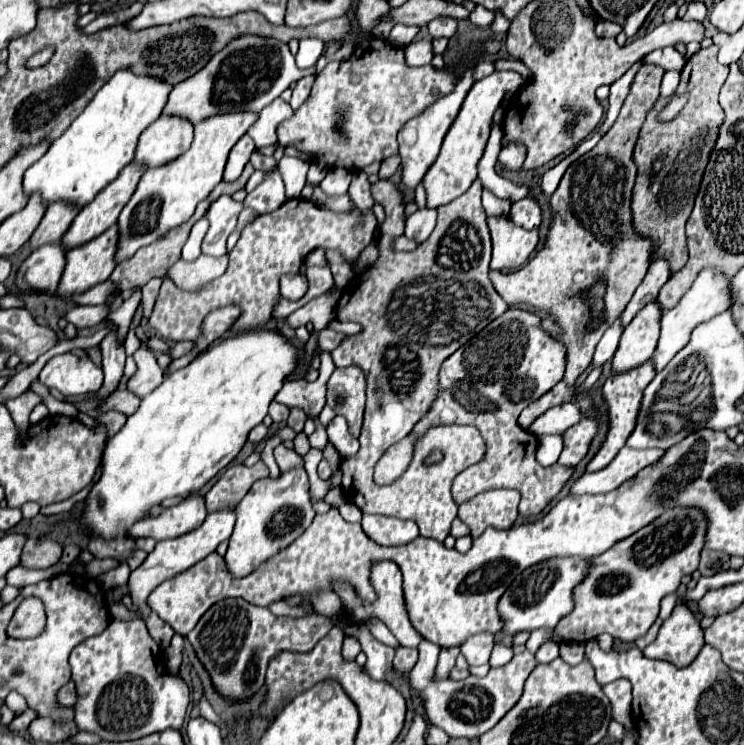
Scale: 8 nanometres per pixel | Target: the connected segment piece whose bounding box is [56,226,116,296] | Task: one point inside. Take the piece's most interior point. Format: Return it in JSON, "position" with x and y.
{"position":[88,265]}

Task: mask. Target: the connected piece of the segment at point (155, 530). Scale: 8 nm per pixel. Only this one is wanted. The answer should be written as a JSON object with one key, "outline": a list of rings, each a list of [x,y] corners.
{"outline":[[[188,496],[182,504],[166,508],[160,516],[150,516],[150,520],[138,520],[132,526],[130,536],[152,536],[156,540],[168,540],[172,536],[182,536],[198,528],[206,518],[204,498]]]}

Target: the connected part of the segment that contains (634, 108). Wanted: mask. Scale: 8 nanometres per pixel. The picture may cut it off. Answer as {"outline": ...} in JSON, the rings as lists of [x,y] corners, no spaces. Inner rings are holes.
{"outline":[[[642,66],[634,76],[634,82],[624,100],[618,120],[612,124],[612,128],[600,138],[600,142],[590,152],[586,152],[584,156],[576,160],[576,166],[570,166],[566,170],[556,192],[550,198],[552,220],[548,226],[544,246],[538,250],[538,254],[530,258],[530,262],[524,264],[516,272],[490,270],[490,280],[496,292],[506,302],[526,302],[538,310],[546,310],[552,316],[554,324],[562,328],[562,334],[558,336],[558,340],[566,346],[566,372],[564,372],[562,382],[566,382],[568,386],[574,386],[576,378],[590,366],[592,352],[600,336],[614,324],[614,320],[626,308],[628,300],[632,298],[634,290],[644,280],[644,274],[648,270],[652,242],[632,232],[632,218],[630,218],[630,194],[632,194],[632,186],[636,178],[636,164],[632,160],[632,150],[634,150],[638,132],[646,120],[648,110],[654,108],[660,96],[662,74],[664,70],[660,66]]]}

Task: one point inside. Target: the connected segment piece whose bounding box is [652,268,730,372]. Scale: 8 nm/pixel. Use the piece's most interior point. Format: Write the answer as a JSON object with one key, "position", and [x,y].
{"position":[710,294]}

